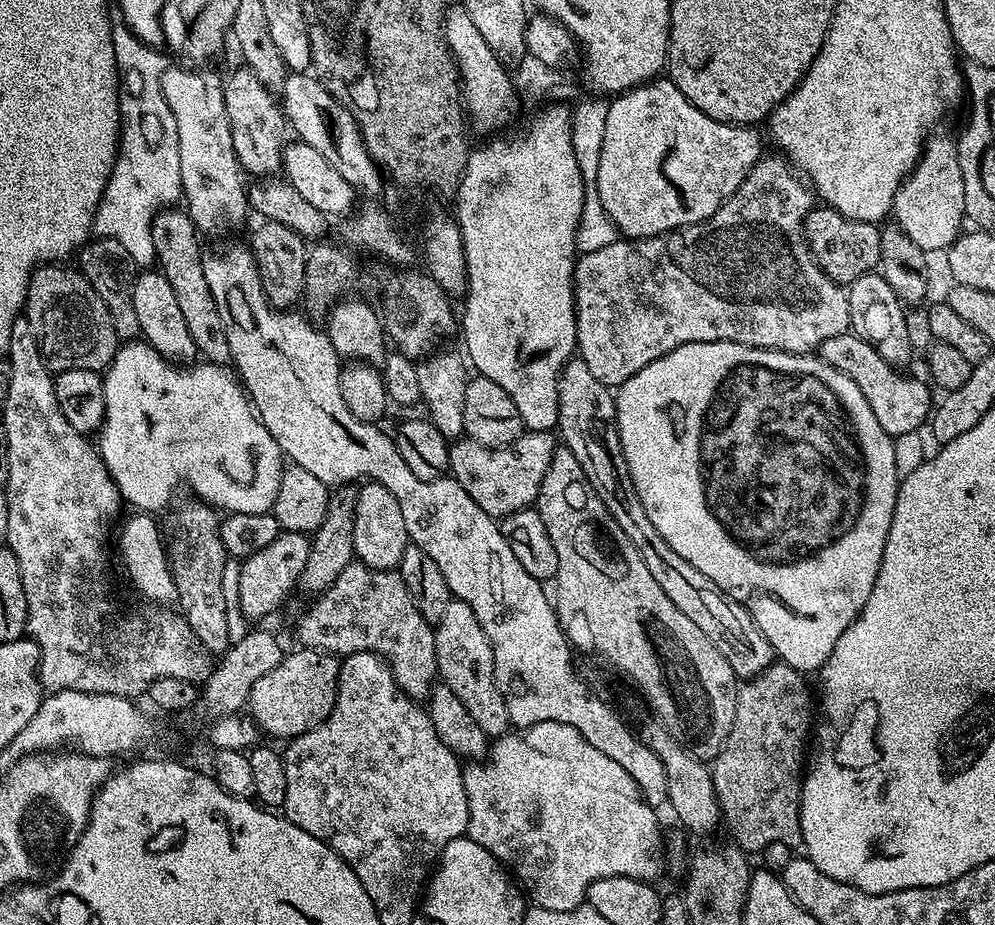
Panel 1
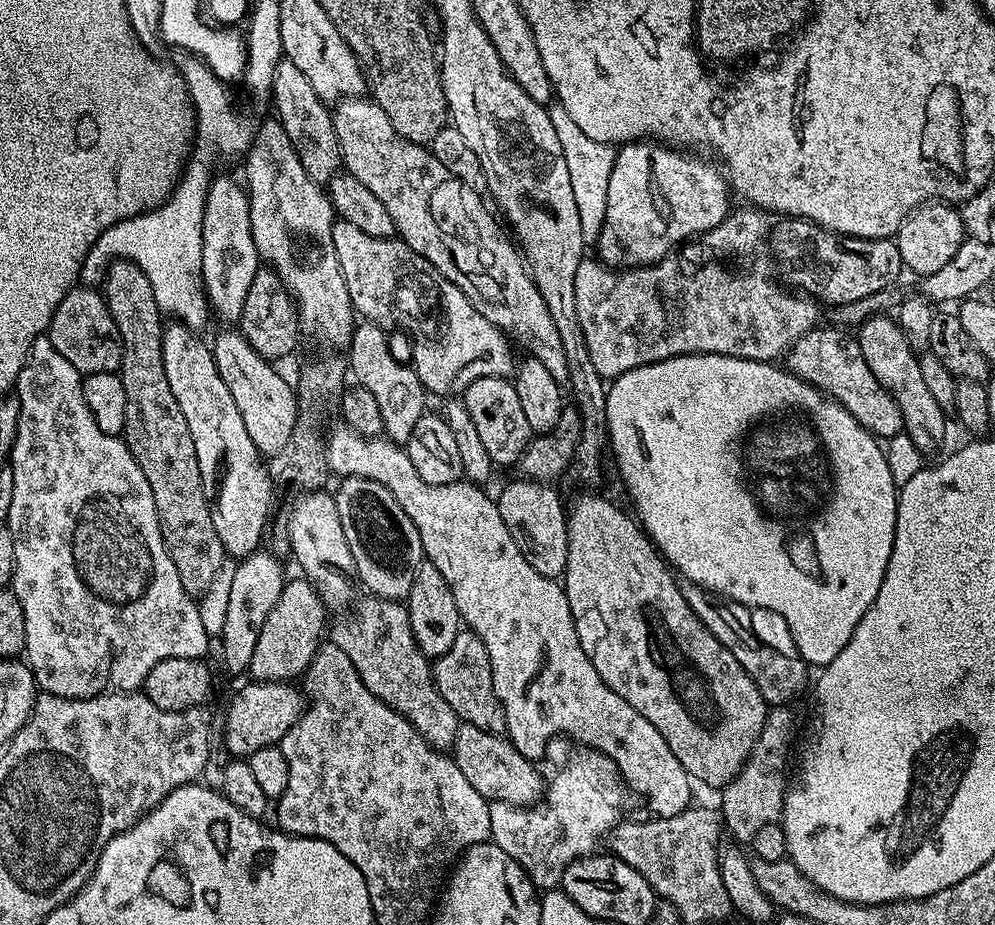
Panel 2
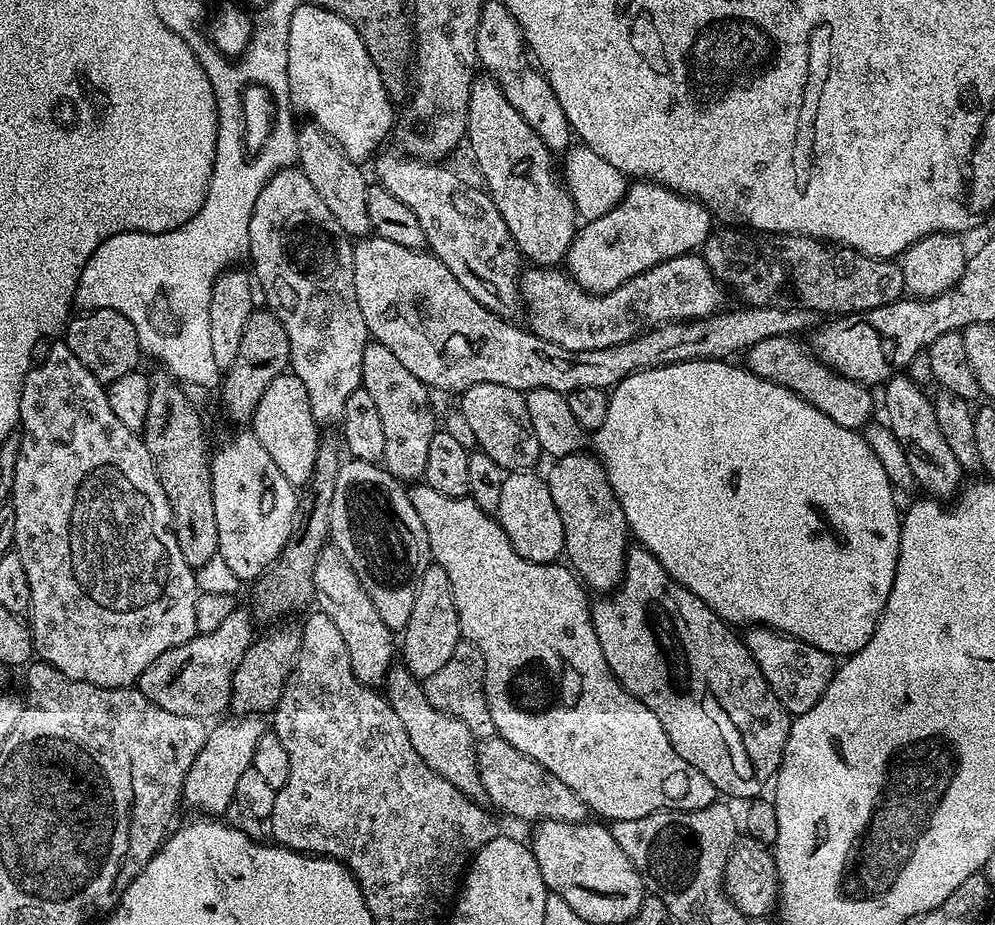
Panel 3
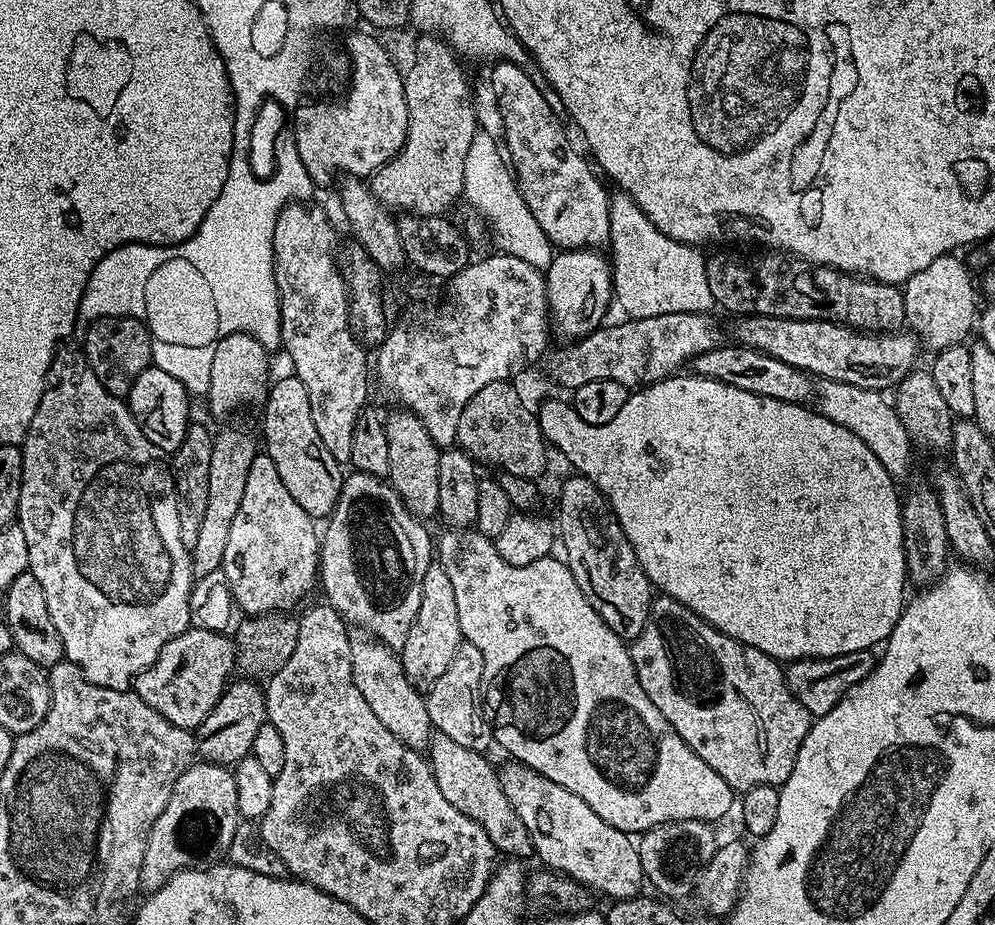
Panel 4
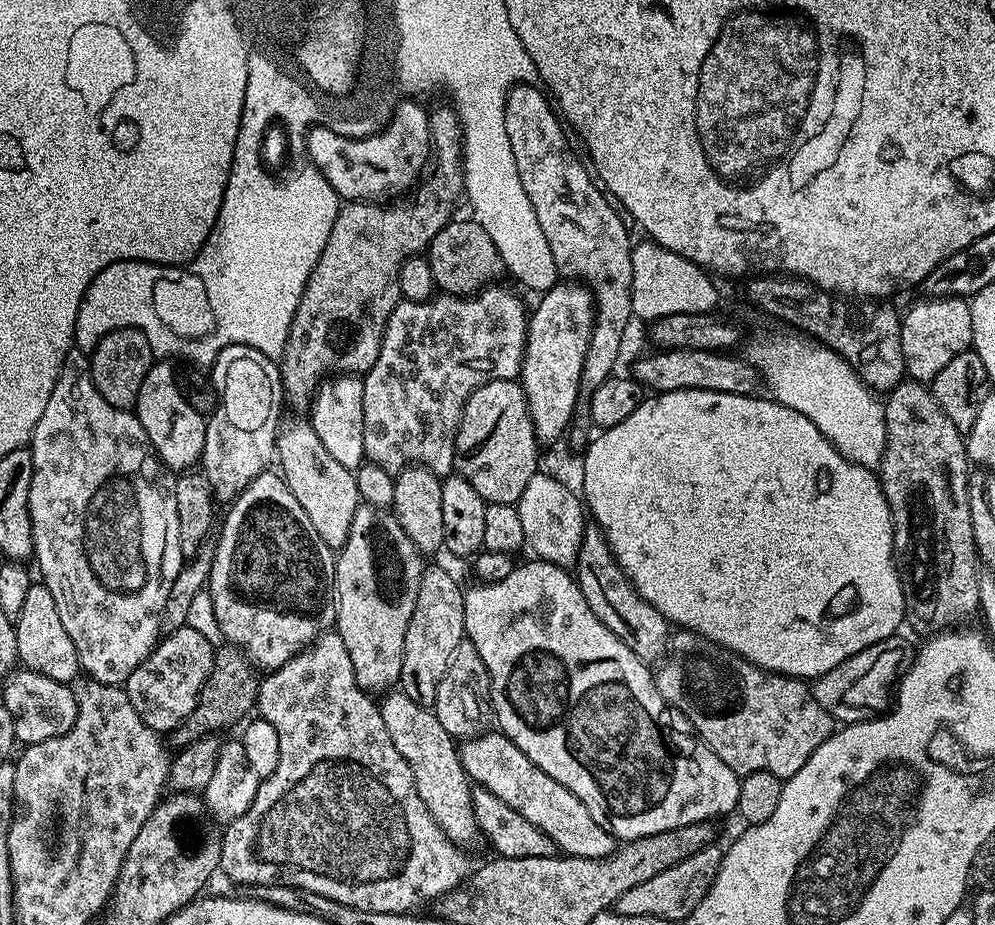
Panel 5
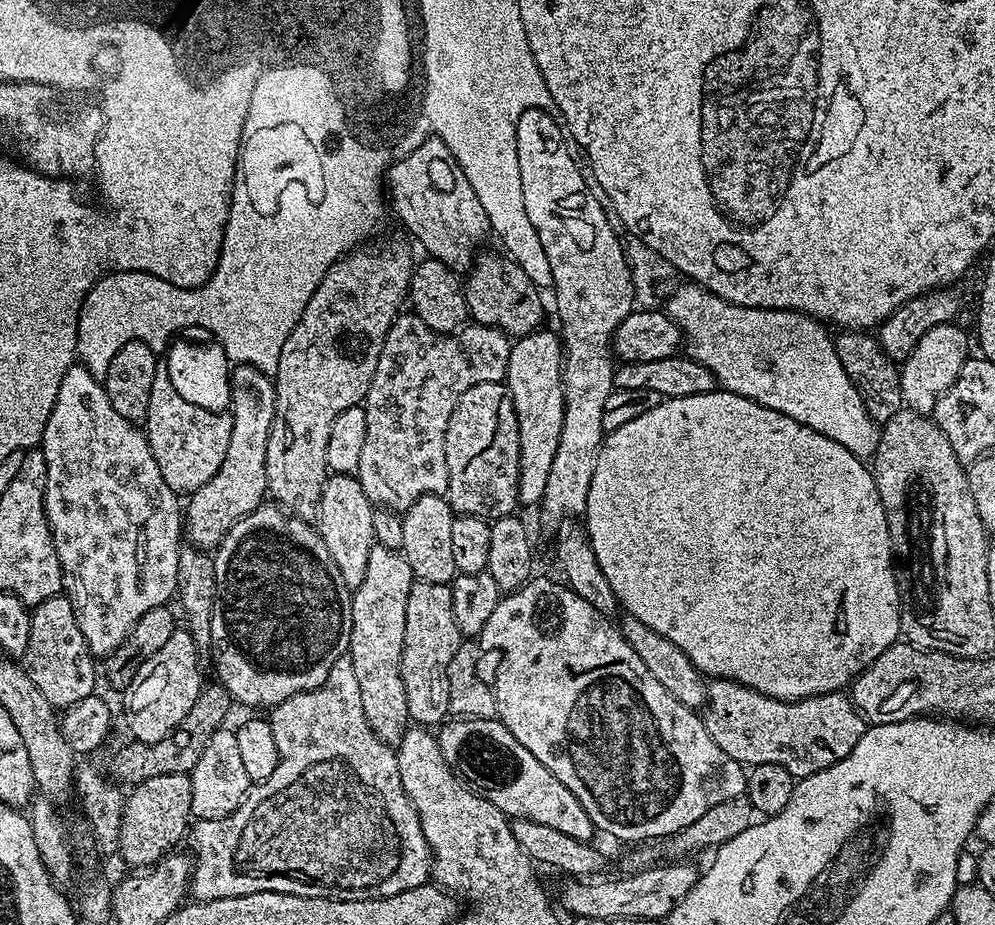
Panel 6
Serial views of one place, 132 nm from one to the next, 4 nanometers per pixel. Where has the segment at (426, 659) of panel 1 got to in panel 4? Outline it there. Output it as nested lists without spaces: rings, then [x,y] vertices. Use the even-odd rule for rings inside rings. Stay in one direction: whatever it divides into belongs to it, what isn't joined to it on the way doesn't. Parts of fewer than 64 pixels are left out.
[[[433,731],[426,749],[426,759],[432,765],[432,773],[438,782],[438,790],[442,790],[442,798],[446,798],[450,806],[462,810],[466,818],[474,818],[474,822],[478,822],[478,826],[486,830],[490,842],[494,842],[497,853],[508,858],[531,857],[533,850],[530,830],[526,830],[522,818],[518,818],[518,814],[510,806],[506,790],[502,790],[497,765],[492,765],[488,758],[483,752],[466,750],[466,746],[446,738],[446,734],[438,731]]]

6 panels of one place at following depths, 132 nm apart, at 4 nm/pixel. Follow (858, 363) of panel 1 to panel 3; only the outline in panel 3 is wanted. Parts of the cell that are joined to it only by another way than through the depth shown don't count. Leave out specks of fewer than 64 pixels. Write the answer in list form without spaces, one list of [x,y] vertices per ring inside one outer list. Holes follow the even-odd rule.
[[[775,336],[765,338],[763,342],[754,342],[754,346],[746,353],[746,367],[749,372],[766,382],[774,382],[794,394],[798,394],[810,406],[822,410],[826,418],[834,418],[838,426],[846,426],[857,430],[863,429],[873,419],[872,396],[865,385],[854,382],[850,378],[840,376],[827,368],[816,357],[815,352],[803,339],[796,336]]]

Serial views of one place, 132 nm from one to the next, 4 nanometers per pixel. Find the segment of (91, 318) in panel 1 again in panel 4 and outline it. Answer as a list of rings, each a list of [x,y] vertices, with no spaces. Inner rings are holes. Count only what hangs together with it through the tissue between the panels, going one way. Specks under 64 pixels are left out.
[[[103,316],[100,320],[91,321],[87,328],[82,351],[88,359],[90,370],[94,370],[98,382],[102,382],[107,392],[121,398],[127,397],[138,374],[152,364],[153,338],[147,326],[133,316]]]

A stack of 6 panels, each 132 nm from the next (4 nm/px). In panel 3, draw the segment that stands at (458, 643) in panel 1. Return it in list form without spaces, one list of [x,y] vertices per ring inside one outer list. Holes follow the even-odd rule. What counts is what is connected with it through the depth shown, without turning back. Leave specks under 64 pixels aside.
[[[462,642],[454,646],[454,654],[450,654],[450,659],[440,667],[430,678],[423,681],[426,698],[430,698],[430,706],[442,710],[446,714],[453,716],[470,730],[470,734],[475,736],[477,741],[488,740],[496,735],[494,718],[490,718],[490,706],[486,702],[487,686],[484,684],[486,678],[486,662],[482,658],[480,648]]]

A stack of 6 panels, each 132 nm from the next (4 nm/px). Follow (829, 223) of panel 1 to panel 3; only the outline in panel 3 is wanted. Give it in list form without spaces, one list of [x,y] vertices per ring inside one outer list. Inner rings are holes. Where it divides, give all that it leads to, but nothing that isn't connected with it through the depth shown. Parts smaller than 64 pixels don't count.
[[[720,226],[702,245],[702,255],[706,266],[716,275],[725,289],[733,288],[748,306],[768,306],[783,288],[789,288],[797,296],[799,307],[808,308],[819,314],[847,314],[849,312],[868,312],[901,299],[905,295],[904,275],[895,259],[878,260],[833,244],[826,240],[816,240],[813,236],[794,236],[791,234],[749,234],[732,226]]]

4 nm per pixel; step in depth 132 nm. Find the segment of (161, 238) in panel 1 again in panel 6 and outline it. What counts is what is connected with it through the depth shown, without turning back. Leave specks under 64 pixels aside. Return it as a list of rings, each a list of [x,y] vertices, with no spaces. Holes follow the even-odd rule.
[[[329,475],[324,482],[320,495],[318,531],[322,542],[326,542],[326,550],[330,550],[330,558],[342,570],[342,578],[349,590],[354,590],[366,578],[366,562],[370,562],[370,550],[376,544],[374,534],[374,505],[366,498],[366,490],[362,490],[355,476]]]

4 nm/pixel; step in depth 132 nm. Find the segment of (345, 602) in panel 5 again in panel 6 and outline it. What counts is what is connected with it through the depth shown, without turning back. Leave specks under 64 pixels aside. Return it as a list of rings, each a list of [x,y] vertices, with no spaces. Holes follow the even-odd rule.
[[[373,546],[370,562],[366,562],[366,578],[352,592],[352,629],[347,655],[352,658],[354,674],[358,674],[358,690],[362,693],[362,710],[370,730],[382,742],[398,746],[408,733],[410,721],[406,706],[406,686],[402,686],[402,646],[406,638],[406,598],[414,577],[403,551]]]

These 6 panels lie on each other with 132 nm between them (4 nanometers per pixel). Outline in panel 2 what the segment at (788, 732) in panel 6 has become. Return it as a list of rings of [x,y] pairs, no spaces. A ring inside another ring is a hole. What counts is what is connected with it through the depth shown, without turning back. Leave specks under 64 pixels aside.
[[[600,496],[578,497],[573,504],[570,504],[566,515],[568,517],[568,557],[562,583],[566,598],[570,602],[572,616],[576,619],[576,633],[582,650],[586,650],[586,654],[592,658],[594,670],[598,670],[602,682],[606,682],[606,686],[610,686],[610,690],[614,690],[618,698],[626,698],[626,702],[630,702],[630,706],[634,706],[634,710],[638,710],[638,714],[642,714],[642,718],[646,718],[646,722],[650,722],[650,726],[654,726],[654,730],[658,730],[658,734],[666,738],[666,746],[670,746],[674,758],[682,762],[682,766],[693,781],[700,783],[701,780],[702,783],[716,788],[715,790],[723,789],[724,785],[730,783],[740,772],[743,764],[748,761],[748,756],[762,734],[770,711],[769,705],[764,703],[758,686],[754,686],[754,678],[750,678],[750,674],[742,670],[738,658],[734,658],[734,654],[730,654],[730,650],[726,650],[726,646],[722,646],[722,642],[718,642],[718,638],[714,638],[714,634],[710,634],[710,630],[702,626],[698,614],[690,610],[690,602],[682,598],[682,590],[673,569],[656,551],[648,533],[631,515],[628,517],[618,505],[611,504]]]

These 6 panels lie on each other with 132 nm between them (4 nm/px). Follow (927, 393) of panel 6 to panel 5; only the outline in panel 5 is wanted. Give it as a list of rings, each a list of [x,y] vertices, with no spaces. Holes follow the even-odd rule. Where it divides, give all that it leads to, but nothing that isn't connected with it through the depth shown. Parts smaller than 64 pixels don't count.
[[[932,296],[920,300],[900,321],[904,370],[911,379],[931,382],[958,354],[972,348],[970,303],[958,296]]]

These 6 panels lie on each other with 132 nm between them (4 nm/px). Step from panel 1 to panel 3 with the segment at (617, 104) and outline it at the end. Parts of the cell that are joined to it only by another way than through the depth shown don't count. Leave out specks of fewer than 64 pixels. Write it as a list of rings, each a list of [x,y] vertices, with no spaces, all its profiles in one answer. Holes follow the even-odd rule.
[[[636,182],[628,189],[622,202],[610,214],[594,218],[579,225],[578,231],[568,248],[566,271],[578,286],[597,294],[618,290],[630,278],[649,272],[654,265],[675,256],[695,253],[714,231],[714,217],[698,200],[672,192],[662,184]]]

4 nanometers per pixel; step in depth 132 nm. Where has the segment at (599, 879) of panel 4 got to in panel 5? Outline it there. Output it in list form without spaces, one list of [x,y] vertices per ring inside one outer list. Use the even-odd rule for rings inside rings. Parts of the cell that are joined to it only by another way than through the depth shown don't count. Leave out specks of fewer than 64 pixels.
[[[489,730],[483,736],[476,736],[472,740],[463,741],[459,745],[460,761],[464,773],[473,785],[490,790],[490,794],[502,798],[506,806],[518,810],[526,822],[534,822],[538,830],[542,830],[555,843],[563,855],[578,858],[602,858],[616,851],[618,841],[606,830],[602,830],[590,818],[590,810],[582,806],[580,799],[566,786],[554,782],[550,774],[546,774],[510,738],[506,738],[499,731]]]

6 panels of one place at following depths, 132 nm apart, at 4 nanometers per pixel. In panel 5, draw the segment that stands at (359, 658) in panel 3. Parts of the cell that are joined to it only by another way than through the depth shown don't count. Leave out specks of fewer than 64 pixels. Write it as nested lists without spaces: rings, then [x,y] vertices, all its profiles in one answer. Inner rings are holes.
[[[392,690],[379,701],[382,722],[390,734],[390,742],[406,758],[414,774],[414,786],[418,786],[418,798],[426,802],[426,810],[438,822],[445,834],[461,846],[467,846],[472,839],[477,839],[478,829],[472,805],[473,783],[464,773],[460,761],[460,749],[457,741],[446,734],[442,722],[438,722],[431,707],[414,702],[403,690]]]

